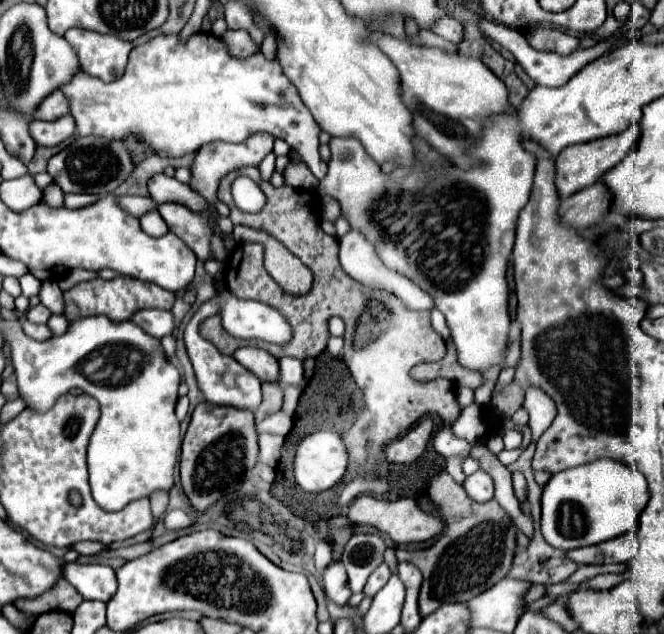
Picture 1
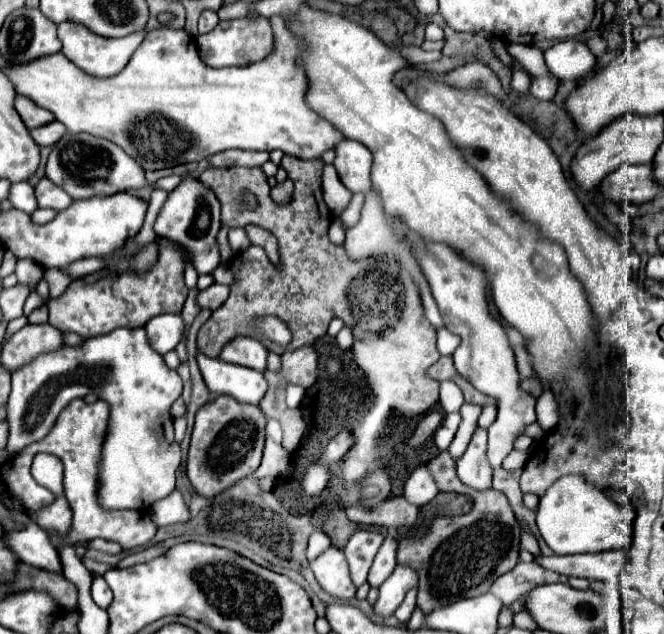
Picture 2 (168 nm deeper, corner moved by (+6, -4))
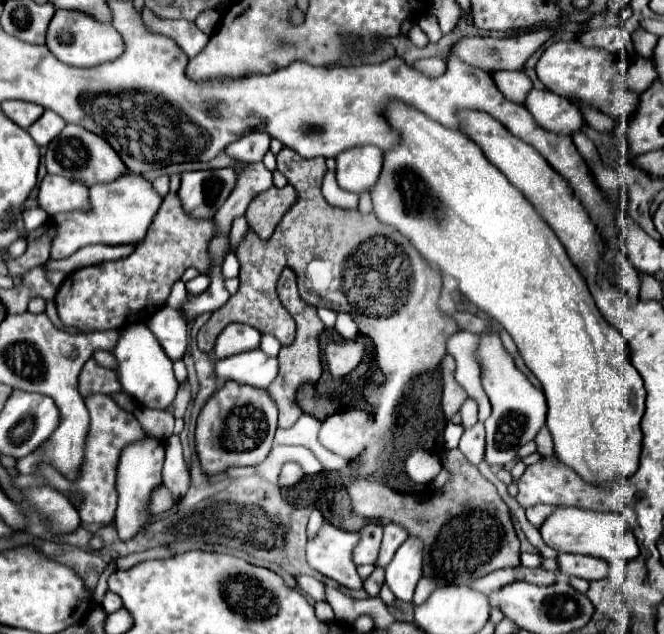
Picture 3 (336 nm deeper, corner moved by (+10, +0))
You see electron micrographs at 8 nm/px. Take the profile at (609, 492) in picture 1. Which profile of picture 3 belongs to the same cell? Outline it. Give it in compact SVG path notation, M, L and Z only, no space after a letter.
M559 504L547 516L539 532L545 544L559 553L589 554L589 556L603 558L607 562L617 562L621 566L625 566L627 560L637 556L637 540L633 532L627 528L623 516L617 512L593 512L593 510L585 510L577 506Z

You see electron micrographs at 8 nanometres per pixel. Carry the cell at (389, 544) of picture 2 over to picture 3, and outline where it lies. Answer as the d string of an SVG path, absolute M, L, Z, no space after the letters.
M391 522L391 524L385 524L385 526L383 526L383 542L381 542L381 550L379 550L379 556L377 556L375 566L385 568L385 566L393 560L397 548L399 548L407 538L409 538L409 534L407 534L399 524L393 524L393 522Z

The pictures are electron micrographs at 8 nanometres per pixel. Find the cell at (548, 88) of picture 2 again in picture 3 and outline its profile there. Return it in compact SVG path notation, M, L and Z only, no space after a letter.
M533 88L527 94L525 106L533 114L537 124L541 124L551 132L571 134L575 130L581 130L585 122L581 112L569 100L553 94L551 90Z

